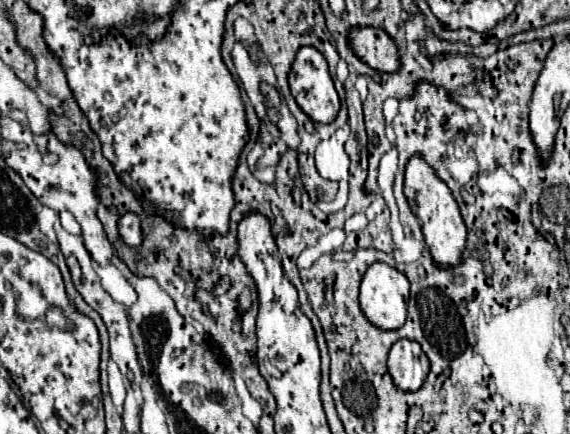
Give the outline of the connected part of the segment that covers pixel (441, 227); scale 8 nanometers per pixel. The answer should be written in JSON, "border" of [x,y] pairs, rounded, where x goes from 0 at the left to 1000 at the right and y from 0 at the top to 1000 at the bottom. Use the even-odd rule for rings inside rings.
{"border":[[[733,355],[719,359],[719,369],[712,378],[709,447],[716,456],[716,470],[719,470],[723,488],[730,493],[730,502],[740,516],[744,558],[747,558],[761,604],[772,608],[775,618],[804,608],[807,604],[807,585],[811,585],[811,576],[818,567],[818,521],[814,521],[814,507],[807,498],[804,470],[800,470],[789,433],[782,429],[782,419],[775,419],[765,406],[761,387],[754,387],[754,378],[747,378],[747,369],[740,369],[740,359],[733,359]]]}

